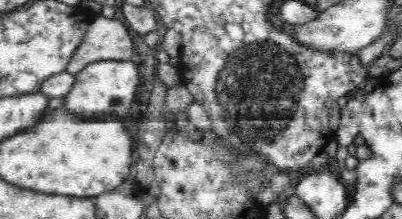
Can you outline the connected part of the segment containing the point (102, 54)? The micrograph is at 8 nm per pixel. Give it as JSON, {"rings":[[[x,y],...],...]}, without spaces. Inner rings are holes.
{"rings":[[[98,16],[90,23],[85,38],[65,68],[66,72],[80,72],[90,63],[101,60],[130,60],[134,42],[118,18],[110,19]]]}

